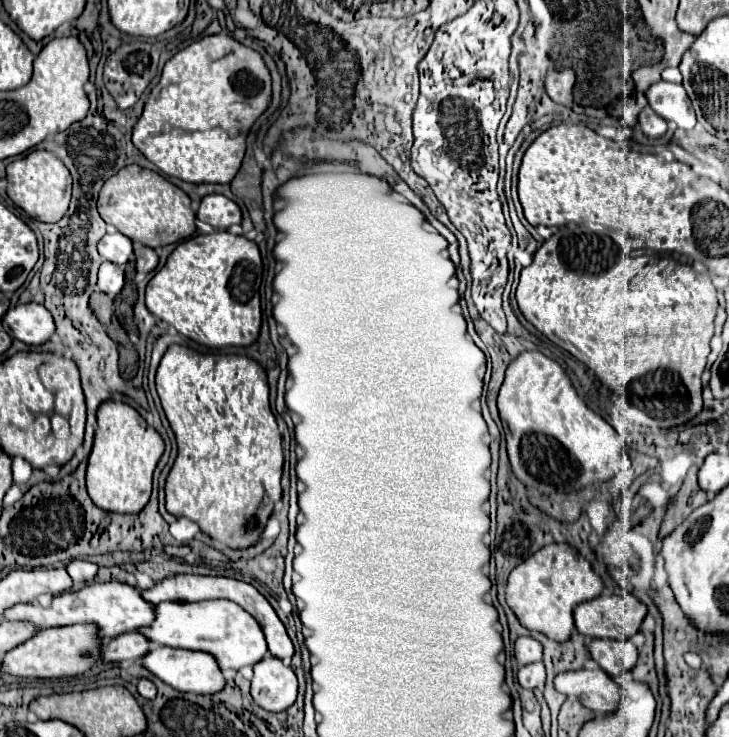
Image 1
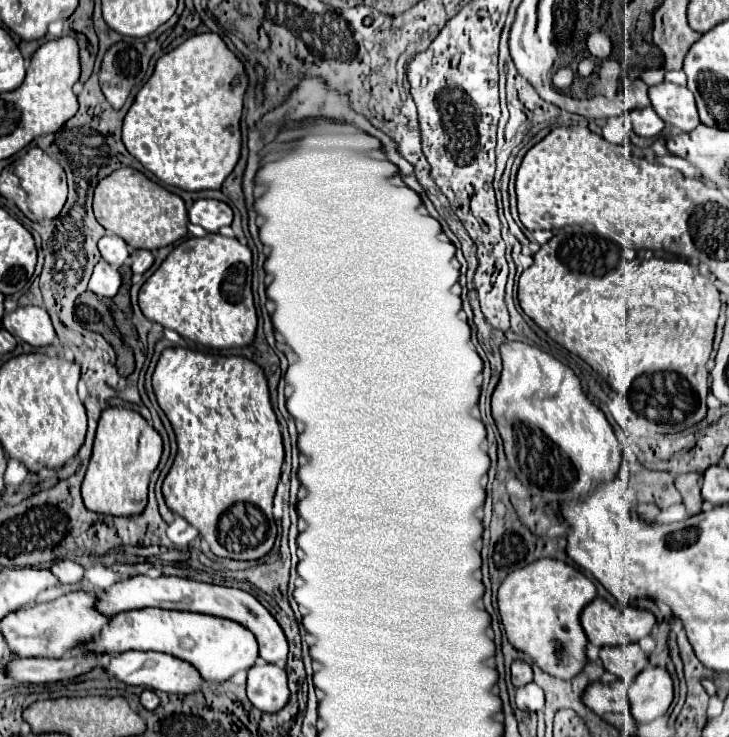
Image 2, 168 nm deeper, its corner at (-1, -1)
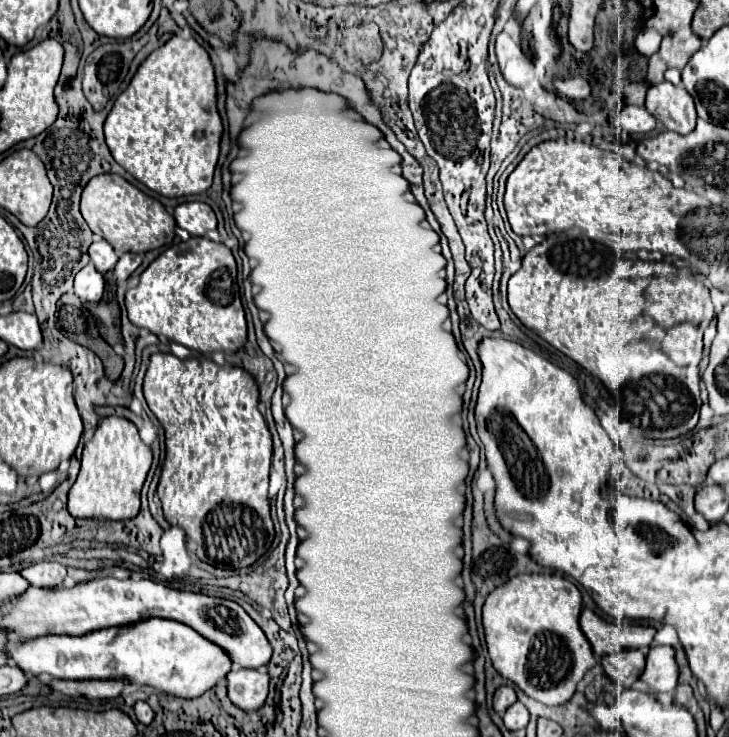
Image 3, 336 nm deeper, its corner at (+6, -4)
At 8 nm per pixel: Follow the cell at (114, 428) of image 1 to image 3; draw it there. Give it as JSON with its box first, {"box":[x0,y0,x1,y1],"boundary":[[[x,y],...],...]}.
{"box":[68,416,152,520],"boundary":[[[120,416],[102,418],[82,452],[78,480],[68,494],[68,510],[76,518],[128,520],[140,510],[140,490],[152,464],[152,450],[142,442],[138,428]]]}

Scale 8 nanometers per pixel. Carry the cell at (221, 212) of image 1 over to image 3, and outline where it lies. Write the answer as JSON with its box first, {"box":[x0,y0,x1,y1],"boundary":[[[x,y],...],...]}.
{"box":[174,202,216,236],"boundary":[[[186,202],[174,210],[176,224],[188,230],[192,236],[204,236],[208,230],[216,228],[216,214],[204,202]]]}

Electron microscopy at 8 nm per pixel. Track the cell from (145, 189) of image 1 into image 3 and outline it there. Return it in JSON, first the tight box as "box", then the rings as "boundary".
{"box":[80,174,176,256],"boundary":[[[118,174],[94,176],[82,192],[80,212],[90,230],[108,240],[118,256],[124,252],[140,254],[168,246],[176,236],[176,220],[166,212],[166,208]]]}

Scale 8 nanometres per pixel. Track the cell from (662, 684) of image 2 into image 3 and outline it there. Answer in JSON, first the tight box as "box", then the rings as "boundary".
{"box":[640,646,678,694],"boundary":[[[654,646],[646,656],[646,668],[640,676],[654,694],[670,692],[678,684],[678,666],[672,646]]]}

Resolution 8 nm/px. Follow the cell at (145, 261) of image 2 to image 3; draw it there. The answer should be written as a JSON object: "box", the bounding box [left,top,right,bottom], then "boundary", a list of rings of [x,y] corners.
{"box":[114,254,142,302],"boundary":[[[122,254],[116,268],[114,268],[114,276],[116,276],[116,284],[118,284],[118,298],[122,302],[122,294],[126,290],[128,278],[130,274],[142,264],[142,256],[140,254]]]}

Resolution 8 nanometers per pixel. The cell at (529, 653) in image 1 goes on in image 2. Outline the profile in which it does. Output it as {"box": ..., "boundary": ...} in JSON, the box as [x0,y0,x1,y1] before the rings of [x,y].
{"box":[511,661,533,689],"boundary":[[[515,661],[515,663],[511,665],[511,683],[515,685],[515,689],[527,685],[531,679],[533,679],[533,671],[531,671],[531,667],[529,667],[527,663]]]}

